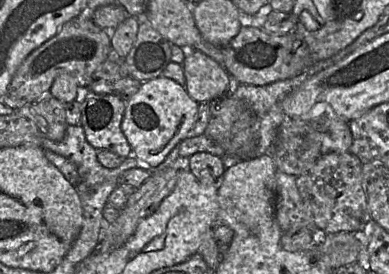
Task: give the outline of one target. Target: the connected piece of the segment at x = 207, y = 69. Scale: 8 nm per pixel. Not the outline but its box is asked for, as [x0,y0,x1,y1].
[182,51,239,103]

